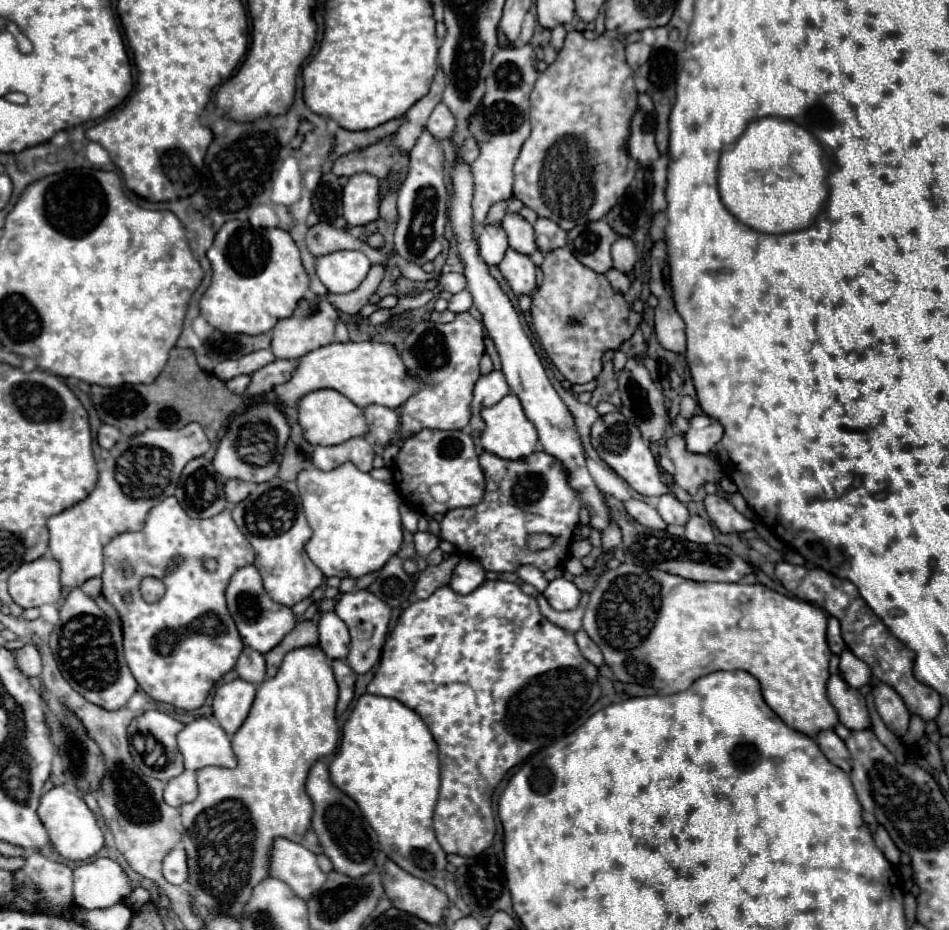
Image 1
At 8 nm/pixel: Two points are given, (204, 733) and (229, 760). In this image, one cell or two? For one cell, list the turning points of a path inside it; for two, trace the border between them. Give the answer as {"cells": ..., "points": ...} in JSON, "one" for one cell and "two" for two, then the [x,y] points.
{"cells":"one","points":[[207,745]]}

